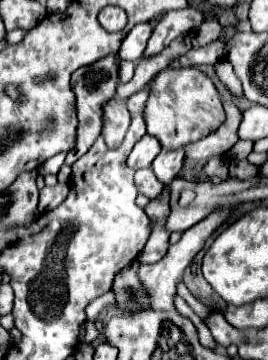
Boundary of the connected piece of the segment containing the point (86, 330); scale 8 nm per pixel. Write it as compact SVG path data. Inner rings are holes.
M86 322L86 324L82 326L82 332L80 332L80 342L94 344L94 342L98 342L98 338L100 338L100 332L98 332L96 324L94 324L94 322Z

